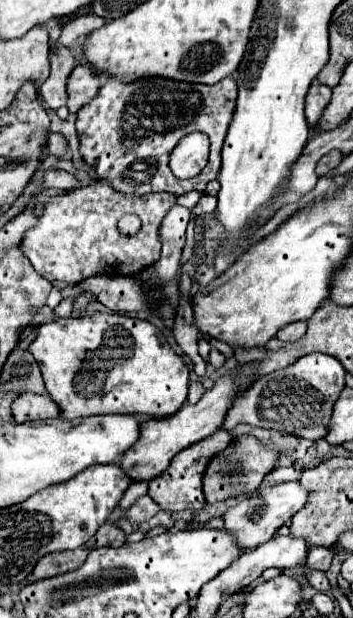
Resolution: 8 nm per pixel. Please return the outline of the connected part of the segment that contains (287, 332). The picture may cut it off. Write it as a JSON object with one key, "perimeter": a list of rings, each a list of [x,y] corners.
{"perimeter":[[[295,321],[295,323],[289,323],[285,325],[279,333],[277,333],[277,339],[281,341],[297,341],[305,335],[307,331],[307,323],[305,321]]]}

